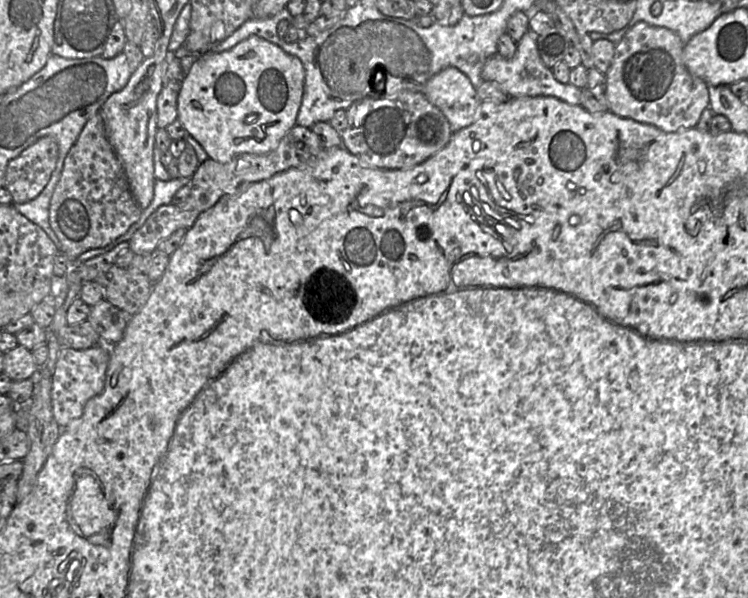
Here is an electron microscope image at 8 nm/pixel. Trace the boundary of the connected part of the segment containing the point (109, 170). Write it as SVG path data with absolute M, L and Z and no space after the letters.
M96 113L67 153L51 198L49 223L61 243L60 253L72 262L89 249L105 247L124 235L141 213L123 166L106 136L103 119Z

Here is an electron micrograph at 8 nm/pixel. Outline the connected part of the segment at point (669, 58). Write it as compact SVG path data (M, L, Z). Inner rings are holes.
M636 23L615 45L614 57L605 73L605 96L610 112L623 119L633 120L672 133L695 128L702 112L709 107L708 84L692 75L683 63L683 47L678 35L664 27Z

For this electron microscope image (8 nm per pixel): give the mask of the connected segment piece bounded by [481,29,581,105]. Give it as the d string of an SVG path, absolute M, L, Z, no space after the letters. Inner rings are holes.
M530 29L517 43L517 51L512 58L505 59L499 53L489 57L481 74L484 81L495 82L510 98L550 97L570 105L580 105L581 89L570 83L562 84L556 80L552 69L541 60L537 48L537 35Z

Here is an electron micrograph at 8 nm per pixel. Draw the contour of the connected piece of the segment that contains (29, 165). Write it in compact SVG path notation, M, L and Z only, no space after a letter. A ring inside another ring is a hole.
M45 136L23 150L20 155L9 161L5 174L5 188L12 196L13 203L26 203L36 198L47 185L58 160L59 148L53 137Z

